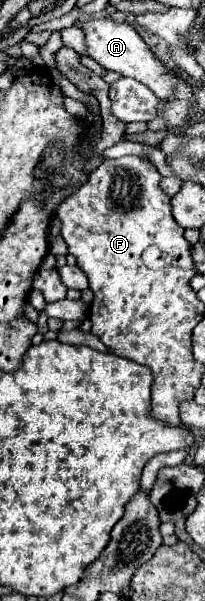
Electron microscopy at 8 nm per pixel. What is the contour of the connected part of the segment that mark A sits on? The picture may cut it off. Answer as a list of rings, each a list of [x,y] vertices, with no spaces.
[[[98,17],[98,19],[88,19],[80,25],[80,29],[84,31],[84,41],[86,41],[86,51],[88,55],[100,63],[102,67],[106,67],[108,71],[116,71],[124,77],[132,77],[142,81],[156,97],[164,97],[170,99],[174,93],[174,85],[170,75],[166,73],[166,65],[160,63],[154,53],[150,51],[150,47],[144,43],[144,39],[138,35],[138,31],[128,25],[128,23],[118,23],[112,17]]]

